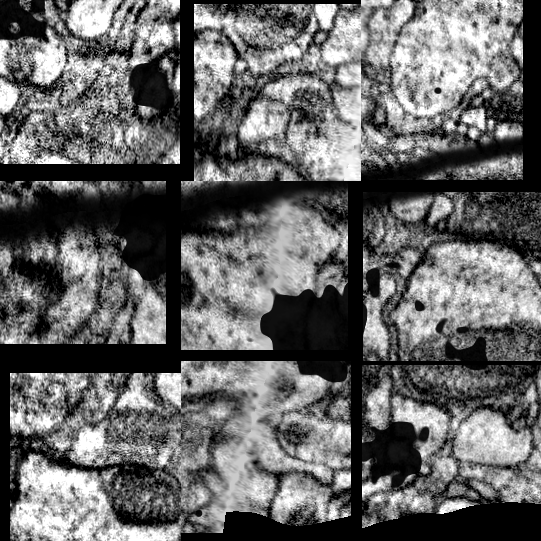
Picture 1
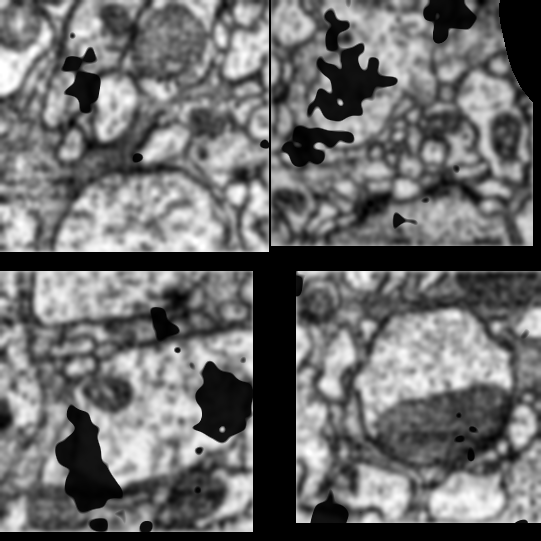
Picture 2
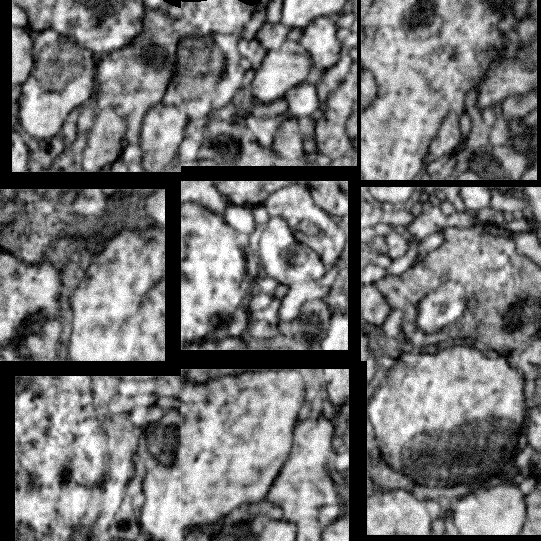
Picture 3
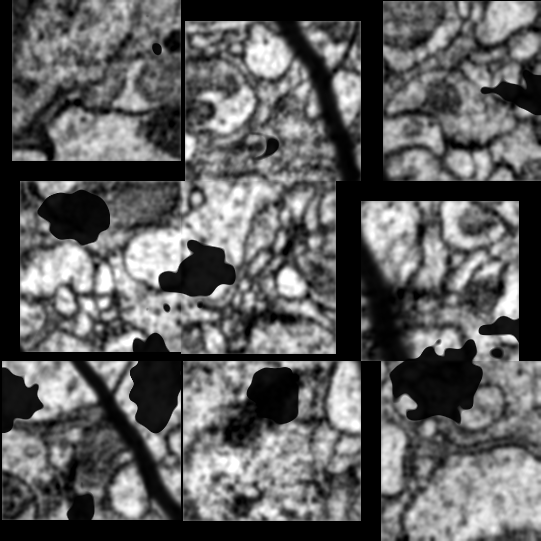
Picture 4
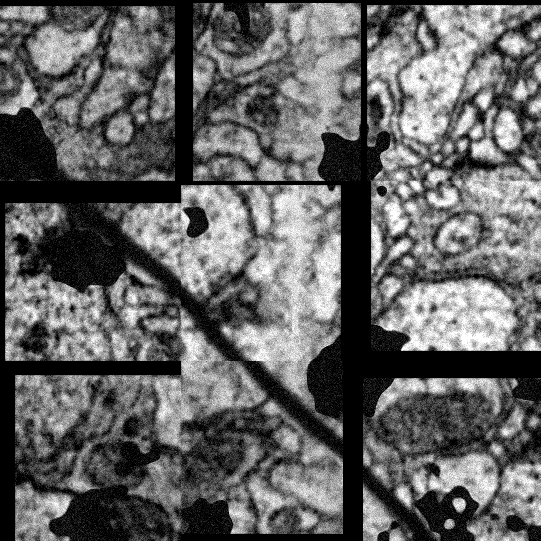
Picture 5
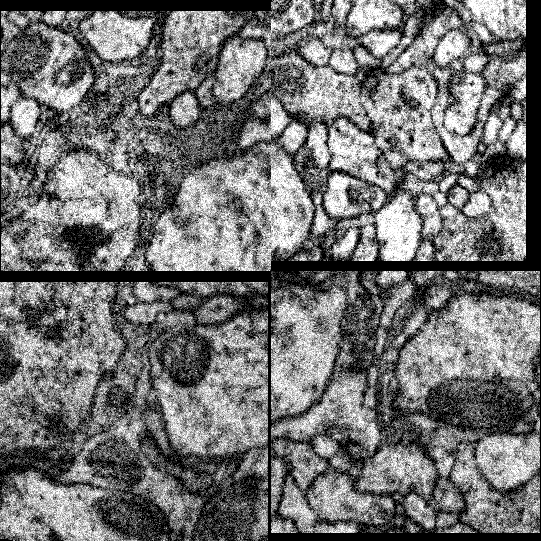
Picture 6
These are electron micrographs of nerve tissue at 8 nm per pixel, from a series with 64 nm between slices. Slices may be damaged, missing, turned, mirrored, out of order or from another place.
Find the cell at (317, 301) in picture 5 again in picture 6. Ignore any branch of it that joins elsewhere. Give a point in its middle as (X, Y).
(398, 224)

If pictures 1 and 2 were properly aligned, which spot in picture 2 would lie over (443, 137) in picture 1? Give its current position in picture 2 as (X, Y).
(367, 160)

